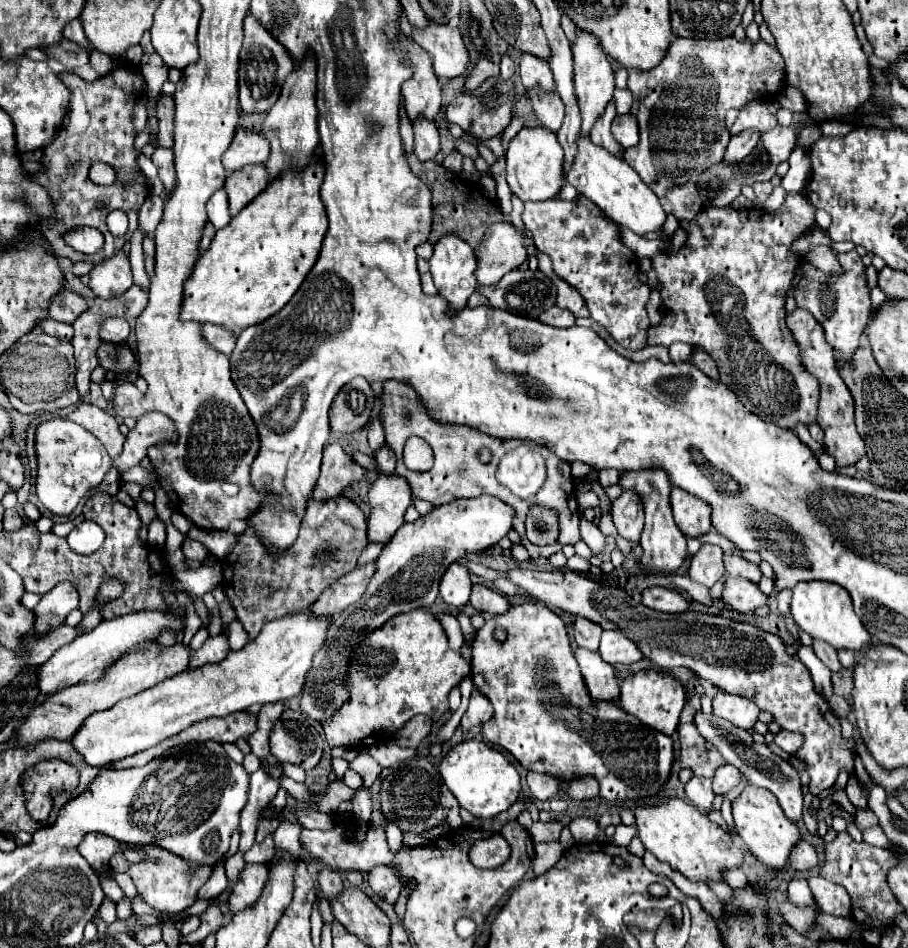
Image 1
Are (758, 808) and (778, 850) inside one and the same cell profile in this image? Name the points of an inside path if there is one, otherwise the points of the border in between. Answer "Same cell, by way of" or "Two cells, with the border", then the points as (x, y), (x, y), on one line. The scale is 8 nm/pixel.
Same cell, by way of (761, 831)

